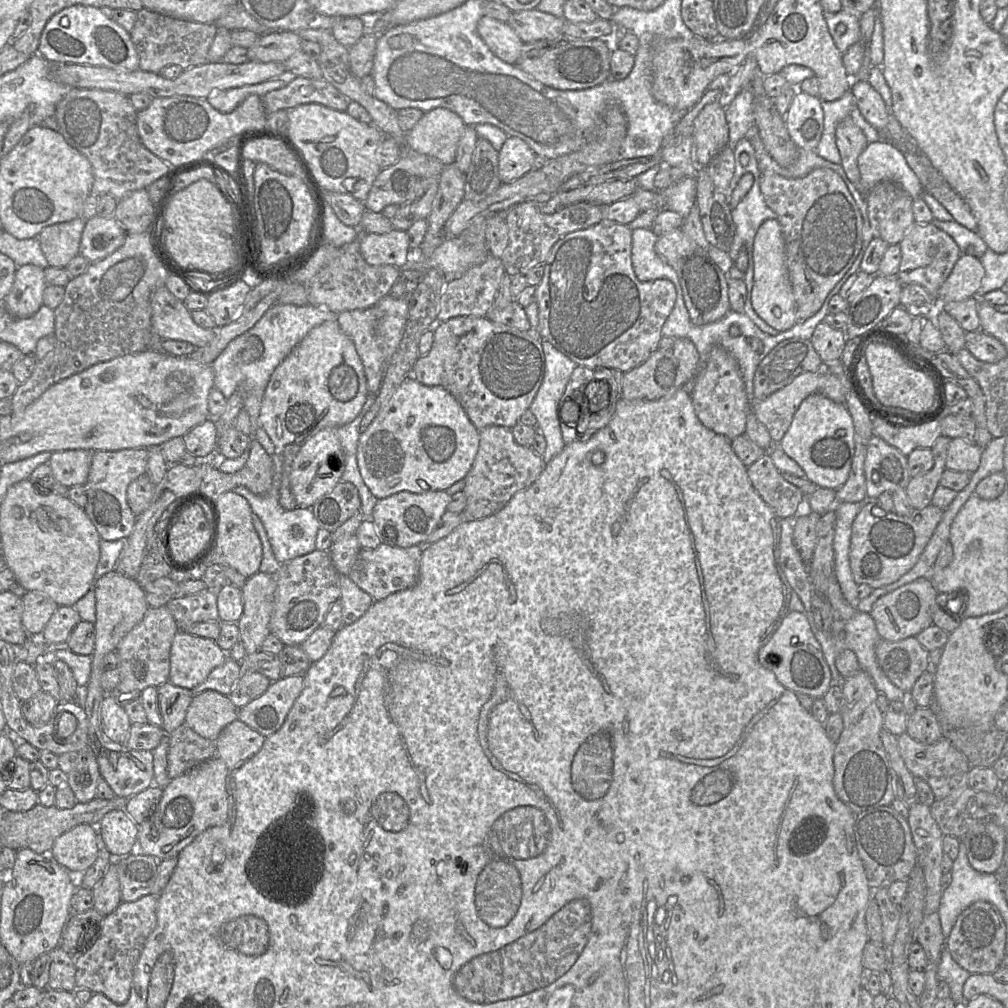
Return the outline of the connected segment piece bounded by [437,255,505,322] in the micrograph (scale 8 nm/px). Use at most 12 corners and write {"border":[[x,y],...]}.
{"border":[[488,255],[448,279],[437,320],[483,317],[505,274]]}

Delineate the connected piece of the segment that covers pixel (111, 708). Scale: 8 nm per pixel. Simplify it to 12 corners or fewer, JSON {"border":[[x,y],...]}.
{"border":[[111,695],[102,702],[101,723],[110,740],[126,745],[132,722]]}

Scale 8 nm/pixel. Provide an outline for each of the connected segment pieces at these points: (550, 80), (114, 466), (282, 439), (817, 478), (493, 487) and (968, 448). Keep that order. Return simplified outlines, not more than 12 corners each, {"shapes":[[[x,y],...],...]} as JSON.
{"shapes":[[[607,39],[523,43],[516,64],[557,90],[610,77]],[[144,448],[93,452],[84,511],[101,539],[131,534],[127,488]],[[337,320],[273,371],[259,427],[277,451],[352,422],[364,368]],[[813,393],[779,447],[822,488],[848,479],[845,404]],[[510,428],[479,430],[462,490],[466,520],[502,509],[529,487],[543,456]],[[953,438],[946,469],[973,473],[982,451],[974,442]]]}

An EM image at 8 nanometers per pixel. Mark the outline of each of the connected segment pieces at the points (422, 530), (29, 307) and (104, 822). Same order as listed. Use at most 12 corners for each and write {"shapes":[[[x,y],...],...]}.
{"shapes":[[[446,491],[379,499],[370,519],[381,543],[425,545],[446,512]],[[18,266],[1,305],[28,318],[43,305],[44,269]],[[125,810],[96,827],[113,856],[136,850],[139,825]]]}

